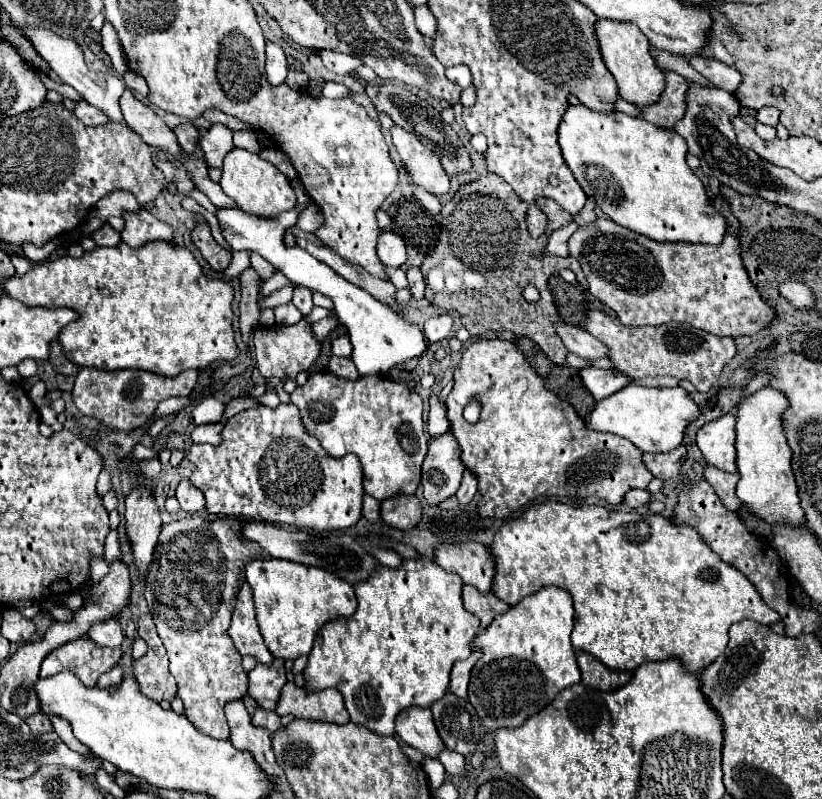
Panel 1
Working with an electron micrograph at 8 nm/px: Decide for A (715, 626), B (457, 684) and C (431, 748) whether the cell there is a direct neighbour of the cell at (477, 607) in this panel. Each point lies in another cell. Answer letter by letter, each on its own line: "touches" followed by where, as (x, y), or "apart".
A: touches (500, 599)
B: apart
C: apart

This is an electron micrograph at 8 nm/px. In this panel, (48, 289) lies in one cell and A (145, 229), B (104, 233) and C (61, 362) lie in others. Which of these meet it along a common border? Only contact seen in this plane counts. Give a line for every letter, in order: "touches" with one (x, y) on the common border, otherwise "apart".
A: touches (146, 243)
B: touches (110, 246)
C: touches (66, 355)

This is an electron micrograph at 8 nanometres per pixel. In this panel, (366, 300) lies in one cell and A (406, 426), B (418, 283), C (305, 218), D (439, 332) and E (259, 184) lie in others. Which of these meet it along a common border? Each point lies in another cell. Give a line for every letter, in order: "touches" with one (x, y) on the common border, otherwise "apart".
A: touches (374, 374)
B: apart
C: touches (301, 212)
D: touches (425, 337)
E: touches (295, 201)

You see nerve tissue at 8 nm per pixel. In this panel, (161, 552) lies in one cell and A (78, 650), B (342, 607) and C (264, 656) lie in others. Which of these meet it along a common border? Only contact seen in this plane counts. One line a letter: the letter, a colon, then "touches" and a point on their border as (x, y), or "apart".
A: apart
B: touches (249, 562)
C: touches (230, 622)

